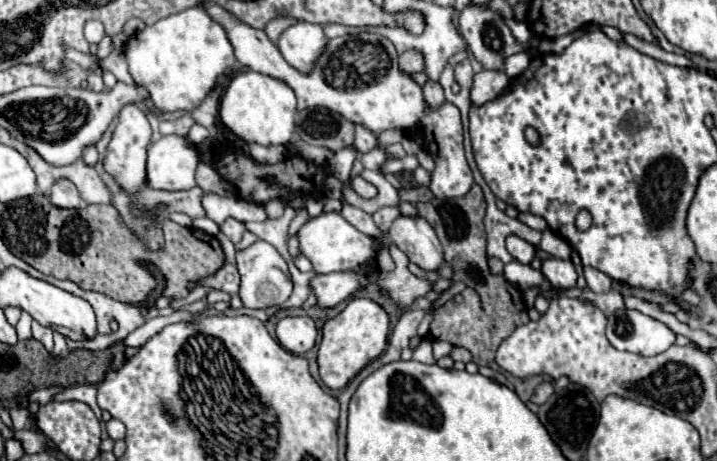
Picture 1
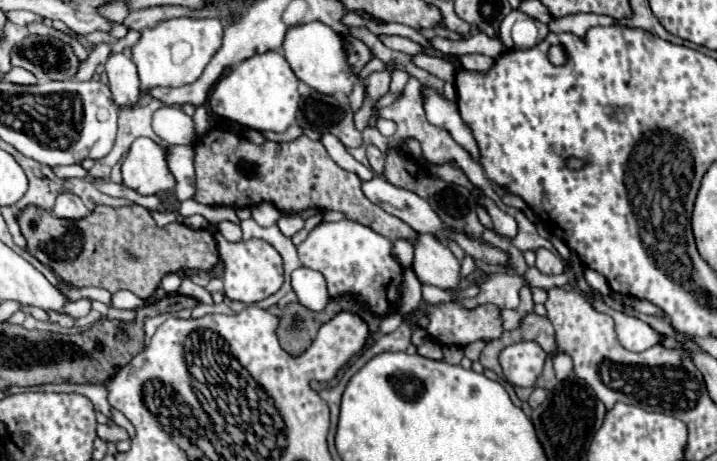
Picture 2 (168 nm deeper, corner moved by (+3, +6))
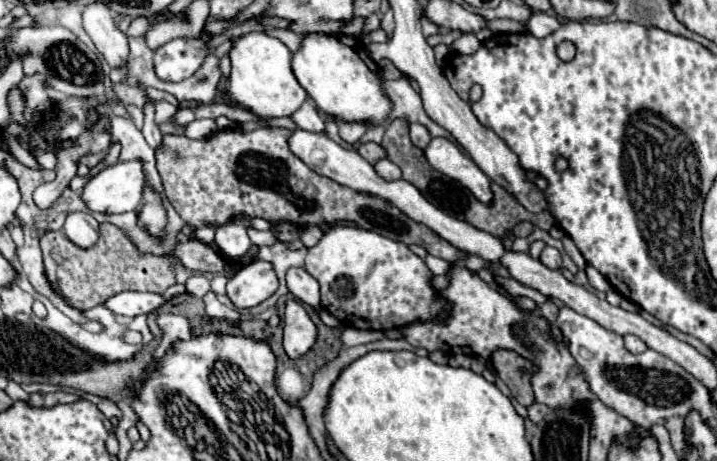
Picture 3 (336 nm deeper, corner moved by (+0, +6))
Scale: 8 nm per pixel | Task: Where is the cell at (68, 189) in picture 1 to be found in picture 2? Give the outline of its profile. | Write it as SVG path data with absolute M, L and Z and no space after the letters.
M60 193L60 197L56 197L56 203L52 207L52 213L56 217L66 217L66 219L80 219L84 215L88 215L88 209L84 207L84 203L80 201L80 197L76 197L74 193Z

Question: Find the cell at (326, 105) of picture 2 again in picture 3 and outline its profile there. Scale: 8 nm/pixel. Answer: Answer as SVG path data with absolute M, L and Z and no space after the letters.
M365 143L365 145L359 147L359 155L365 157L371 165L375 165L375 161L387 157L387 151L381 145L377 145L377 143Z

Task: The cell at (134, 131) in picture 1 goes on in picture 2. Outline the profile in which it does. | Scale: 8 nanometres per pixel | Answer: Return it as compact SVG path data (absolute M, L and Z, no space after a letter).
M110 55L106 61L106 73L110 79L112 101L124 109L138 107L140 97L140 81L136 73L136 65L126 55Z

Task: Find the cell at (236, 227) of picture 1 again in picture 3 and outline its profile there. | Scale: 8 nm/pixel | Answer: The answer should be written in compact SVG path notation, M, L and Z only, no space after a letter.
M231 223L225 227L219 227L215 231L215 245L221 249L223 255L231 259L243 257L251 249L251 241L247 235L247 227Z

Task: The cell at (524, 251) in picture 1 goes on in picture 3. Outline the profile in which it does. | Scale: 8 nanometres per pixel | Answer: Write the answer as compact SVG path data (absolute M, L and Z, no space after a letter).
M435 137L425 149L425 157L437 171L465 185L479 201L491 203L493 193L489 189L489 177L455 143L445 137Z

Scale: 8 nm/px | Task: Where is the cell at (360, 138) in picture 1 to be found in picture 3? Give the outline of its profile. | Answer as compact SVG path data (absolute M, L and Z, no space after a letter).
M389 159L377 161L377 163L375 163L375 171L377 171L385 181L397 181L397 179L401 179L401 169L399 169L393 161L389 161Z

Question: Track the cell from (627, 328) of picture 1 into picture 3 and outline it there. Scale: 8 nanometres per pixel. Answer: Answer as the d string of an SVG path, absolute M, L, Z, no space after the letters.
M625 335L623 339L625 339L625 347L627 347L631 353L643 353L643 351L647 351L647 345L645 345L639 337L635 337L635 335Z

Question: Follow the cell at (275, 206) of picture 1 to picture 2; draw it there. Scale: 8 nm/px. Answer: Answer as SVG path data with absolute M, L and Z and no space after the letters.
M260 203L260 205L254 205L252 207L252 217L256 219L258 225L262 227L270 227L274 225L278 219L280 219L280 211L272 205L272 203Z

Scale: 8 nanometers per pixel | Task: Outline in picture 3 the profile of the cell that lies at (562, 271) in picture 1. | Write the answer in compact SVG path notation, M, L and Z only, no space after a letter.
M545 247L545 249L541 251L539 261L541 261L543 265L547 265L549 269L561 269L561 253L559 253L555 247Z

